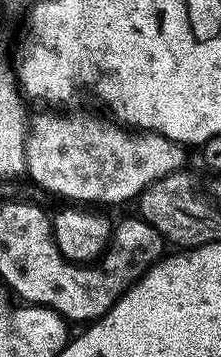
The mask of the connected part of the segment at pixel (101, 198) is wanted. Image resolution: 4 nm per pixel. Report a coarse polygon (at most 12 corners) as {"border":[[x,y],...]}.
{"border":[[96,114],[27,123],[26,174],[116,206],[171,179],[185,147]]}

